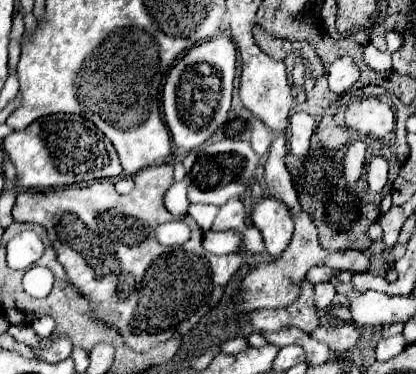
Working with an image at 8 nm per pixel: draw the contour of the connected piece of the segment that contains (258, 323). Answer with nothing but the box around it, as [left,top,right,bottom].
[250,281,320,333]

